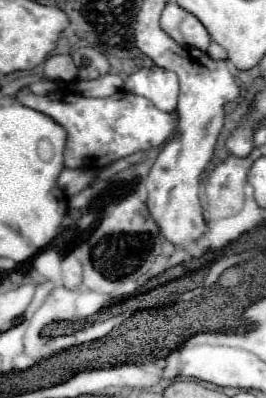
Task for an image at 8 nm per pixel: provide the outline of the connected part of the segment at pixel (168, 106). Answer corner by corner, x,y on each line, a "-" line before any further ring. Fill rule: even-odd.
153,66
131,74
125,80
125,90
151,100
163,112
175,112
179,96
179,80
175,72

